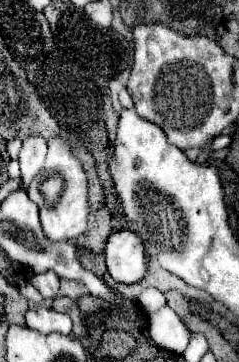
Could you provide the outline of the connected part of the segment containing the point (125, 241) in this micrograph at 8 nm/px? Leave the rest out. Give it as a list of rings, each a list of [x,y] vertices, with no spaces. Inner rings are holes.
[[[131,230],[113,232],[107,240],[105,262],[115,282],[135,284],[145,276],[145,252],[141,238]]]

